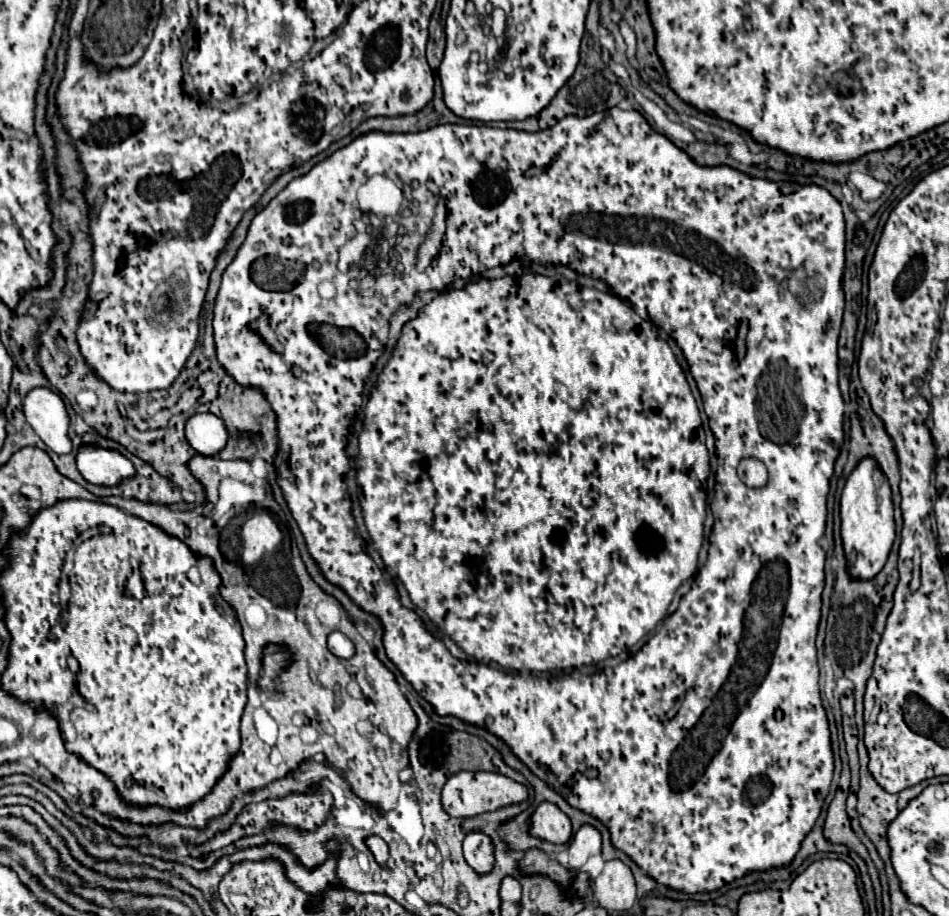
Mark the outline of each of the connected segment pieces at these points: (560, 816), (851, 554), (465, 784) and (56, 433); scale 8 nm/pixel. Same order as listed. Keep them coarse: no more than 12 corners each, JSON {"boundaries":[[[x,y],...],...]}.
{"boundaries":[[[542,802],[530,816],[530,834],[566,844],[572,824],[558,806]],[[872,460],[846,480],[840,536],[854,580],[894,544],[890,484]],[[458,772],[442,788],[450,816],[474,816],[528,798],[494,772]],[[30,392],[24,414],[40,440],[68,454],[68,412],[56,392]]]}

